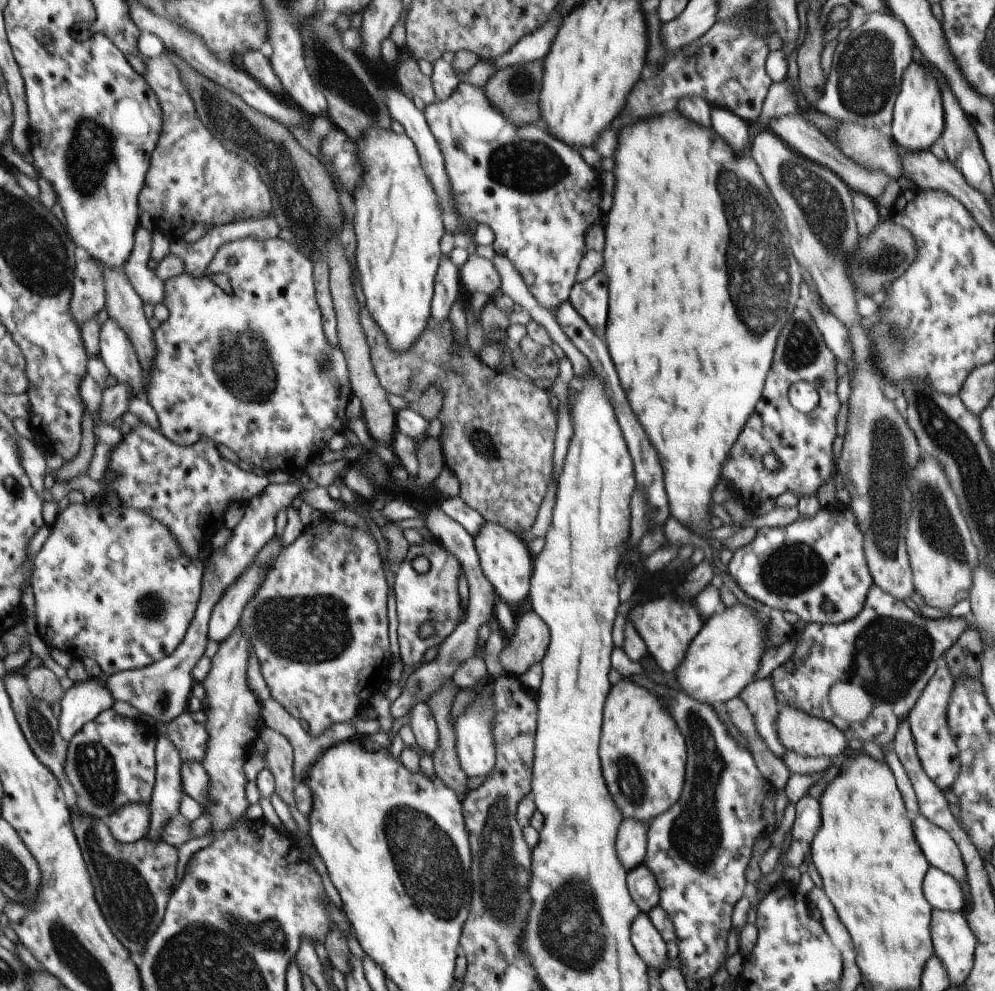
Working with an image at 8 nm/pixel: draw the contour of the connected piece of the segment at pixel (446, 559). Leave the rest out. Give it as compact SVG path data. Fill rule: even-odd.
M427 540L422 546L414 544L408 550L404 562L395 572L394 594L398 612L398 645L401 662L406 666L418 666L424 662L424 654L452 634L453 629L462 621L462 606L458 593L458 578L462 576L462 566L444 546ZM423 556L430 562L426 573L420 574L413 568L413 561ZM430 622L434 632L428 638L421 638L420 626Z

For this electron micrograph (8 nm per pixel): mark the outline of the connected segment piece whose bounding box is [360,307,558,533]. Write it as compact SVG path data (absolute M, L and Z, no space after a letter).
M366 307L360 311L360 325L368 342L376 377L388 394L400 396L405 401L418 400L432 384L444 394L443 408L438 414L444 432L438 439L446 467L454 472L460 482L459 498L484 516L487 522L500 524L512 533L516 533L518 528L530 530L548 492L550 474L553 472L554 436L558 428L557 412L550 406L546 385L532 382L515 367L504 371L484 365L470 350L468 343L458 346L454 342L449 320L438 324L430 317L424 334L416 340L416 344L412 344L410 352L394 352L388 346L384 332L380 332Z

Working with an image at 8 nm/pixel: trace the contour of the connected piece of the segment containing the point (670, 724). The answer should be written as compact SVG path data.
M630 680L614 684L606 698L600 758L608 790L622 816L628 820L650 824L656 816L670 810L682 796L686 740L664 702Z

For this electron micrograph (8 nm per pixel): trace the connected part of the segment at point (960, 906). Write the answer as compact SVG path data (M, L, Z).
M931 866L923 881L923 894L932 909L964 912L968 904L964 900L962 886L950 874Z

